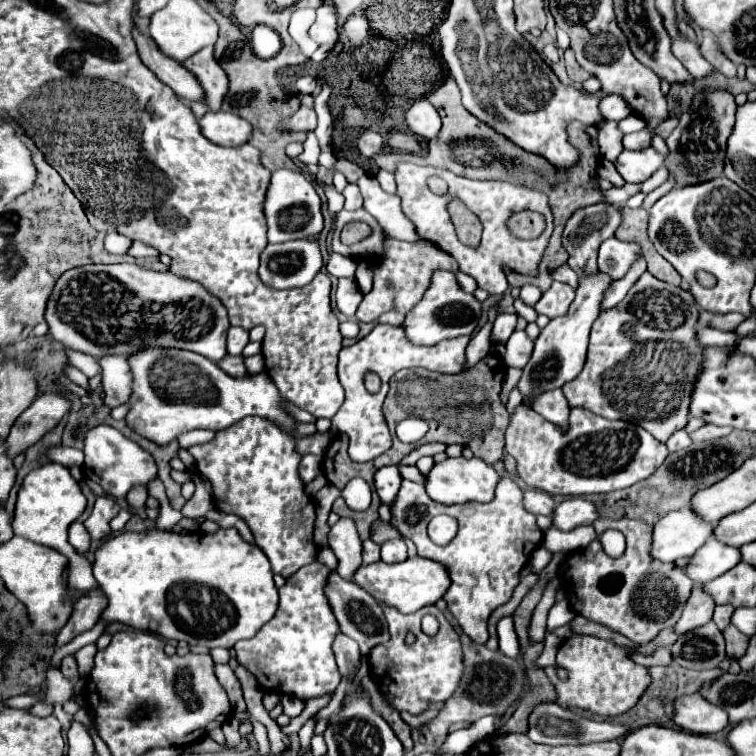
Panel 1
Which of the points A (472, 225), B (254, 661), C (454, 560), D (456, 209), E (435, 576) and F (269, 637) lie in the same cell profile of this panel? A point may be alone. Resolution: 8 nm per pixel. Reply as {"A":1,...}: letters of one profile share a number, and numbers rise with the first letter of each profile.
{"A":1,"B":2,"C":3,"D":1,"E":4,"F":2}

